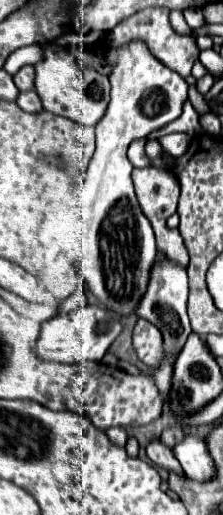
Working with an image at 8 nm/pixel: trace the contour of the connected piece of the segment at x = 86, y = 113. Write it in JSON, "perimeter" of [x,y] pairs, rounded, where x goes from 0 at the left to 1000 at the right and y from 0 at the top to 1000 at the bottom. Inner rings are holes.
{"perimeter":[[[206,89],[197,97],[206,113],[152,126],[157,175],[175,184],[193,212],[314,229],[386,249],[422,249],[430,237],[457,233],[457,221],[493,198],[493,159],[475,148],[404,136],[386,140],[386,151],[368,144],[368,132],[350,132],[350,120],[323,105],[269,105],[260,89]]]}

